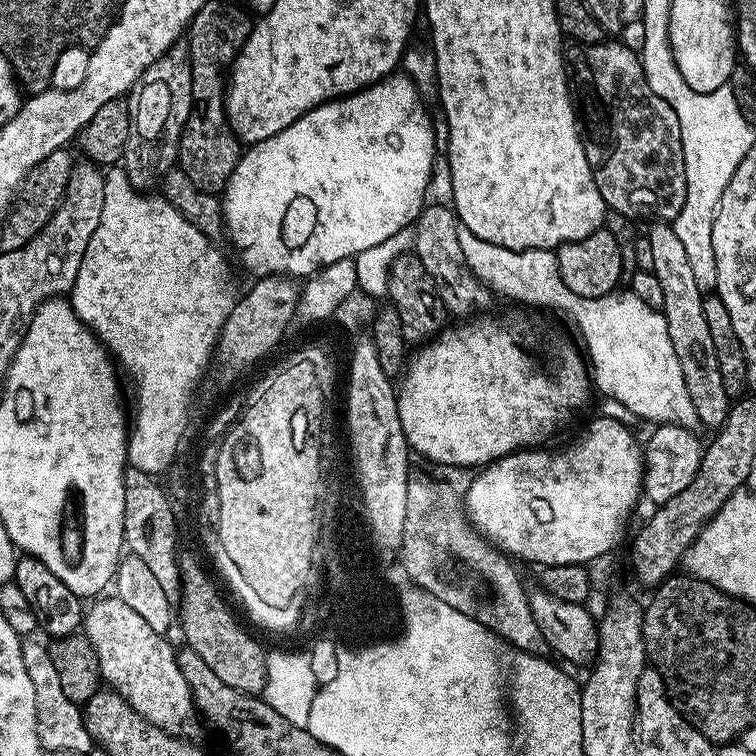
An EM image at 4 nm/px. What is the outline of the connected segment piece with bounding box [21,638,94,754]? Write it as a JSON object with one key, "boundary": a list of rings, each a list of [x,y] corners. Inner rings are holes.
{"boundary":[[[28,638],[21,643],[22,662],[26,662],[26,670],[30,673],[30,682],[34,682],[34,698],[36,699],[36,721],[38,722],[38,738],[41,748],[49,753],[54,751],[74,751],[77,754],[91,753],[94,747],[92,736],[84,724],[84,713],[81,705],[74,703],[66,694],[62,694],[62,686],[58,682],[58,674],[54,671],[54,662],[50,662],[48,644],[39,644],[36,638]]]}

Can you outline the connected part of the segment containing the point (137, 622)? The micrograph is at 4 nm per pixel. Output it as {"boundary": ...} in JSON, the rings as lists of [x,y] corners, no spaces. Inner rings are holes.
{"boundary":[[[104,594],[87,605],[82,634],[98,658],[103,683],[116,692],[144,720],[164,732],[195,737],[198,709],[176,661],[177,649],[161,633],[150,630],[135,610],[115,594]],[[109,595],[109,596],[108,596]],[[92,604],[92,605],[91,605]]]}

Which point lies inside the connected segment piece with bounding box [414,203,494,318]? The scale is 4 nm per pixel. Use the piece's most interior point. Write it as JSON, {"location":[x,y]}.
{"location":[437,245]}

